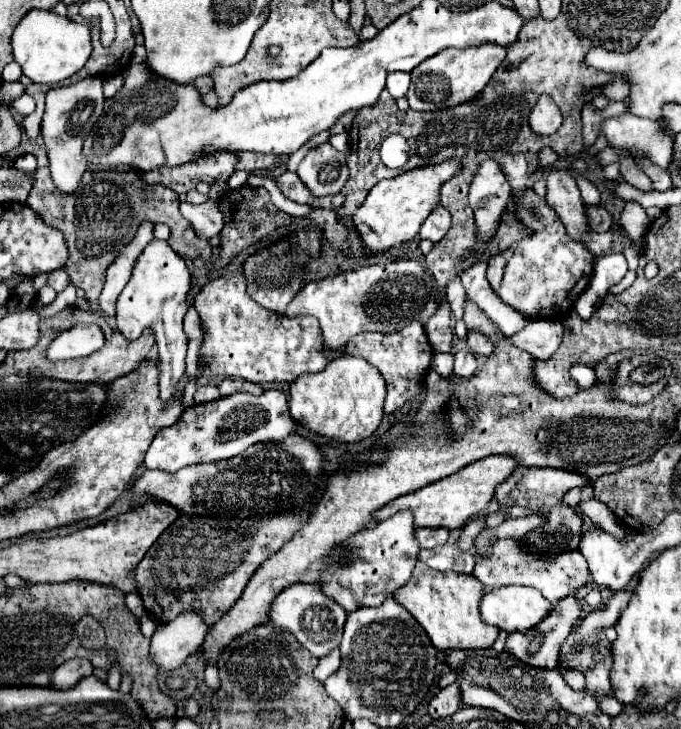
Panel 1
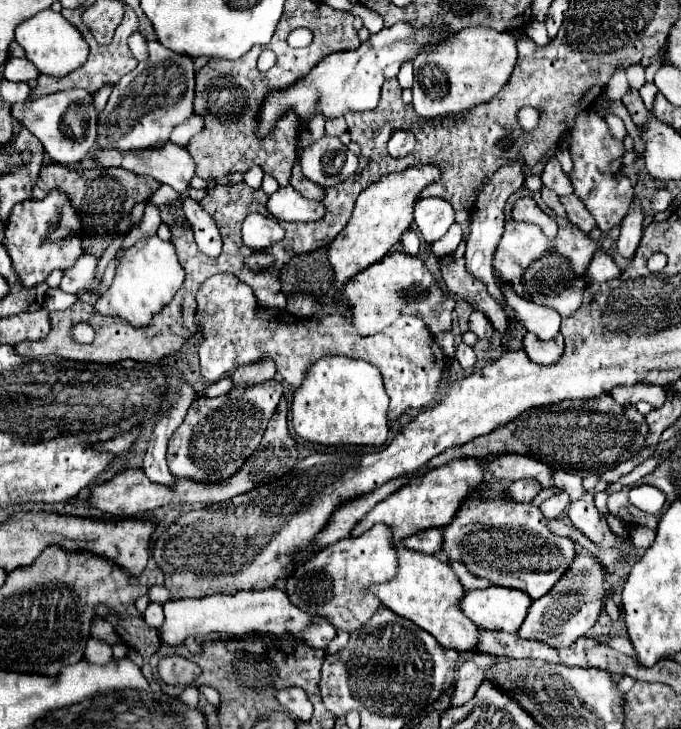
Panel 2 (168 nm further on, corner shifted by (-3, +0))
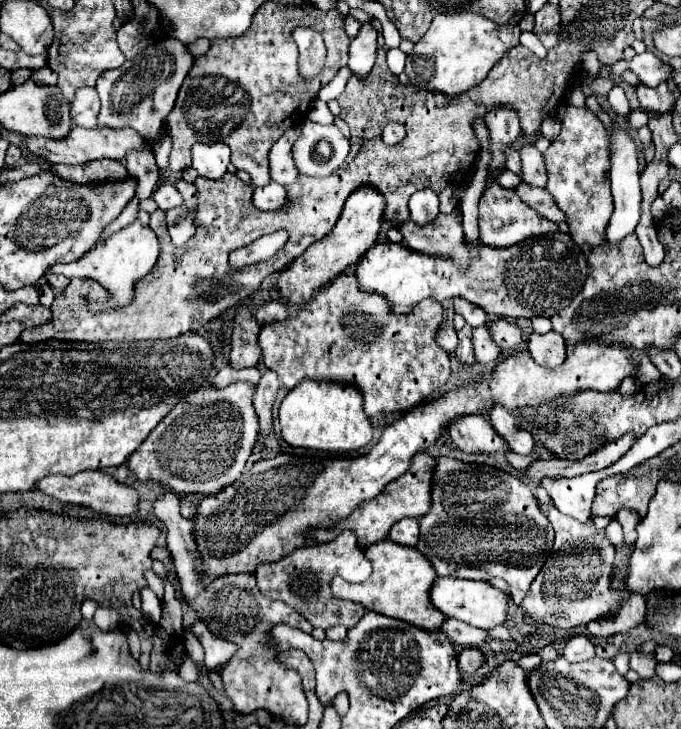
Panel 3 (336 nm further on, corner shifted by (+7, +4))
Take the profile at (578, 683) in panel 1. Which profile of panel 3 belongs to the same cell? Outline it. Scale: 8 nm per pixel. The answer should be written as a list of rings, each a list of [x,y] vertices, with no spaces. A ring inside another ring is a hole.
[[[446,619],[442,623],[442,627],[438,627],[438,631],[442,631],[448,637],[448,641],[458,647],[476,647],[476,645],[482,645],[484,641],[488,641],[486,631],[476,629],[472,625],[456,621],[456,619]]]

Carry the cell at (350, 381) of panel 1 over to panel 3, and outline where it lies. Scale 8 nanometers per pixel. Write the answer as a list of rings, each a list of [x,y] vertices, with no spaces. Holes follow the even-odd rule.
[[[304,381],[292,389],[280,409],[280,435],[290,447],[316,449],[316,451],[358,451],[372,441],[372,425],[364,413],[364,399],[352,385],[332,385],[328,381]]]

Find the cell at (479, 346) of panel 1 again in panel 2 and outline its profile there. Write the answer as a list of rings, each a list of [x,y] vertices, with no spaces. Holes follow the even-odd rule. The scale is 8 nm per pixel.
[[[472,313],[470,315],[470,331],[478,337],[478,339],[484,339],[484,341],[490,341],[492,335],[494,335],[494,327],[486,321],[486,317],[482,317],[480,313]]]

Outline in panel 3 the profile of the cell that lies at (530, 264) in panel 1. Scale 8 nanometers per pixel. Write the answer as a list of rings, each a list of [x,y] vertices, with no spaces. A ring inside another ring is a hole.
[[[490,183],[478,203],[478,225],[480,225],[480,241],[492,247],[508,247],[516,245],[528,237],[538,237],[544,233],[558,231],[558,225],[534,213],[532,207],[524,205],[520,197],[516,197],[514,189],[504,189],[498,183]]]

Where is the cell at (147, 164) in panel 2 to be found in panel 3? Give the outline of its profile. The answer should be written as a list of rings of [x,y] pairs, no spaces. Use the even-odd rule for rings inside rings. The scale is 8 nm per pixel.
[[[72,127],[72,131],[64,139],[48,139],[48,137],[24,137],[24,145],[30,153],[46,159],[48,163],[68,163],[82,165],[94,159],[124,159],[128,151],[142,149],[146,141],[134,129],[108,129],[108,127]]]

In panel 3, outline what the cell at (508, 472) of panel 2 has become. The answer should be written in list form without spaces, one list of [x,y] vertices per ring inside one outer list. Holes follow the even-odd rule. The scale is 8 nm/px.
[[[482,413],[462,415],[448,423],[450,439],[456,447],[466,453],[488,453],[488,455],[508,455],[510,447],[492,429]]]

